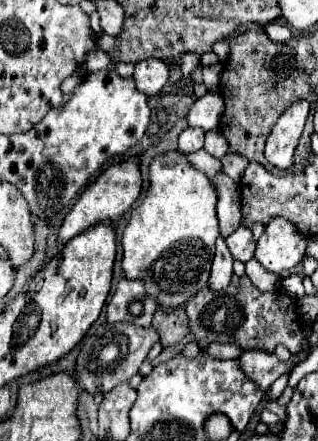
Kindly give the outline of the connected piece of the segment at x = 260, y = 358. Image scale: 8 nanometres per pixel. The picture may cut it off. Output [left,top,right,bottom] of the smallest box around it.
[237,351,295,391]

